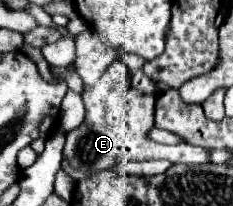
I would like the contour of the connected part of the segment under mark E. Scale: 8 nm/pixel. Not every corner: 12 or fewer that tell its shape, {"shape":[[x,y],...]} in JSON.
{"shape":[[117,58],[83,90],[61,170],[81,182],[129,160],[205,164],[207,150],[149,138],[155,96]]}

